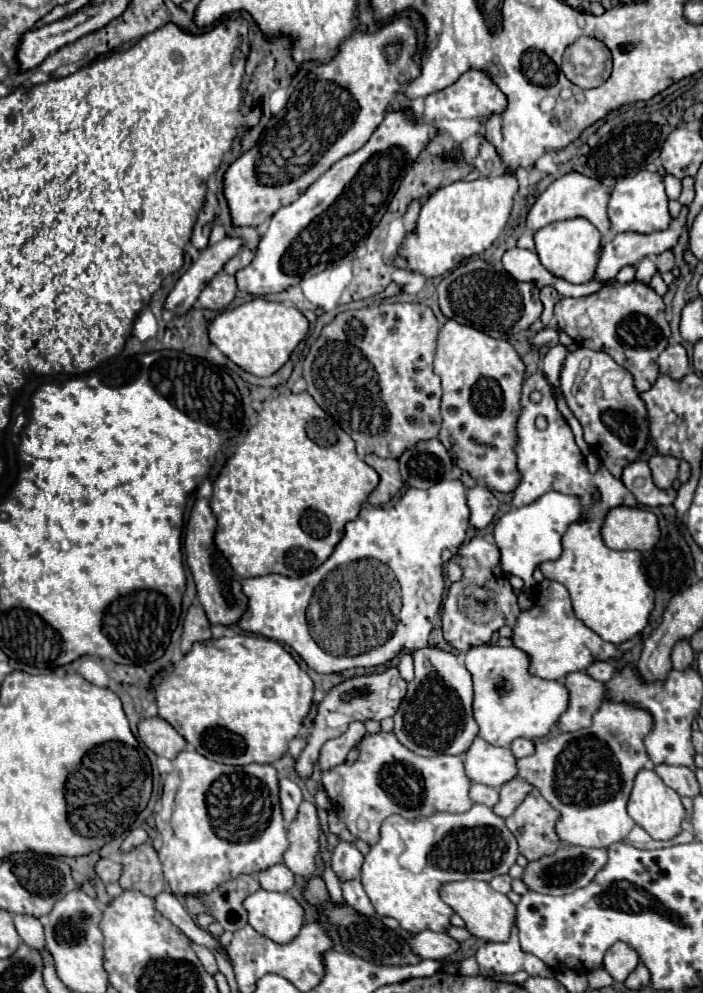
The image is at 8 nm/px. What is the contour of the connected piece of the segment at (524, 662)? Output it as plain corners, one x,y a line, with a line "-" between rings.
499,645
473,647
465,653
465,667
473,677
473,691
475,691
473,713
479,725
479,737
483,737
491,745
509,747
517,737
527,737
527,739
545,737
569,707
569,691
565,691
565,685
561,681
547,681
531,675
529,655
517,647
499,647

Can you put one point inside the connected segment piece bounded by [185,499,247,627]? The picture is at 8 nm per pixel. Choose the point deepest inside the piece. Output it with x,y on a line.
219,590

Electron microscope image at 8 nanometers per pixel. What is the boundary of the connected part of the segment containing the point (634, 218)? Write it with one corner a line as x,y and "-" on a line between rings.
639,171
633,177
625,177
617,181
617,185
611,191
609,199
609,219
611,219
611,229
615,233
623,231
637,231
637,233
653,233
653,231
663,231
669,227
671,217
667,209
667,195
665,195
665,185
657,173
649,171

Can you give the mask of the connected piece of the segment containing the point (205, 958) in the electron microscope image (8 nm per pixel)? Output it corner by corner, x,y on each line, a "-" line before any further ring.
193,945
193,949
195,949
195,953
197,953
199,961
203,963
203,967
205,967
205,969
207,969
211,975
215,975
215,973
219,971
219,967
217,967
217,961
215,961
215,955
213,955
209,949
201,947
201,945

